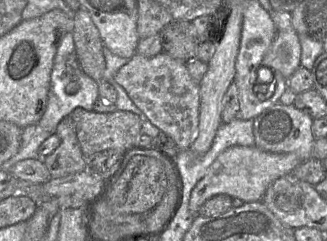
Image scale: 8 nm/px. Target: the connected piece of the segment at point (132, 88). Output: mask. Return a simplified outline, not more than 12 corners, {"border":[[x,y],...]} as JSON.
{"border":[[135,53],[114,76],[178,150],[197,137],[186,63]]}

